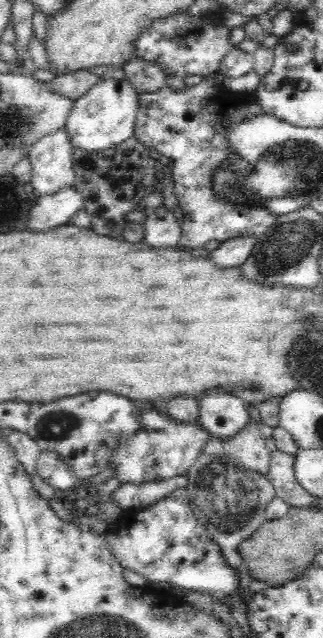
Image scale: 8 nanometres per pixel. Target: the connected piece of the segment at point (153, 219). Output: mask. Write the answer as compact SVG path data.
M163 202L146 214L142 223L145 226L143 240L149 246L178 246L181 237L180 224Z

